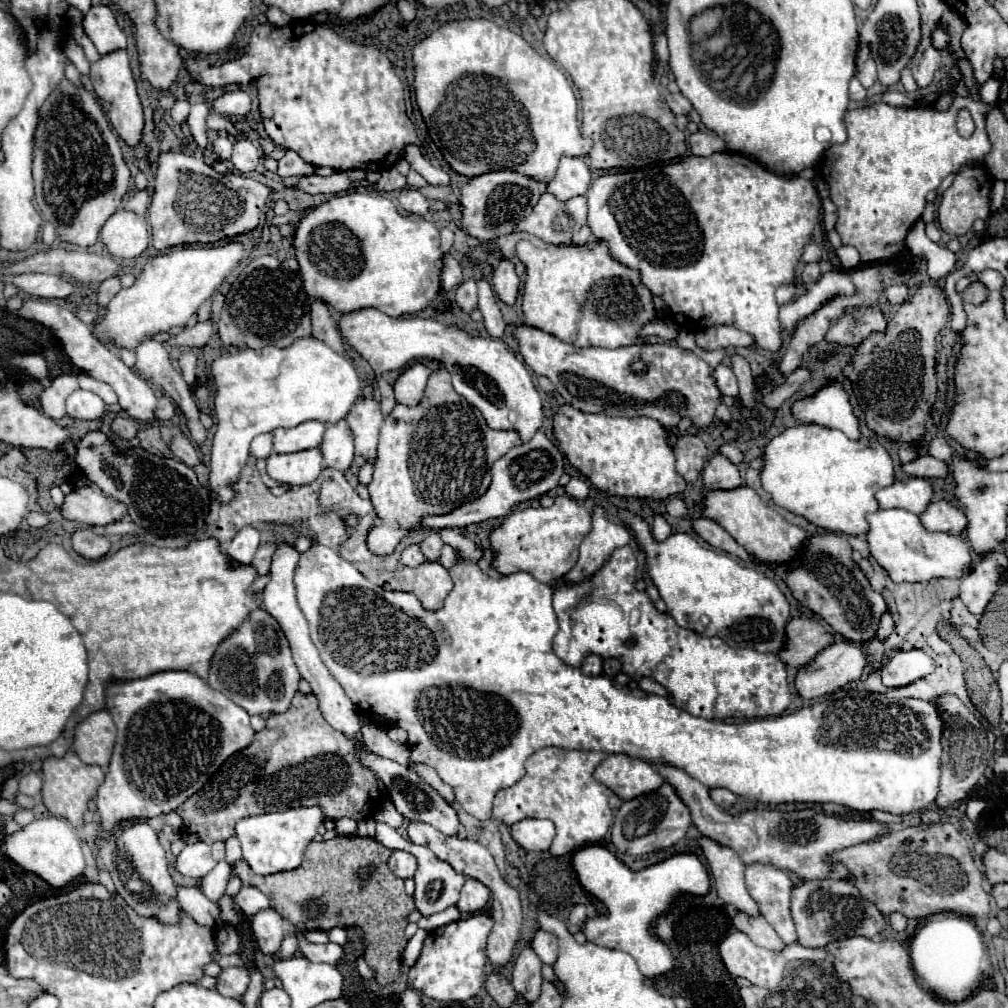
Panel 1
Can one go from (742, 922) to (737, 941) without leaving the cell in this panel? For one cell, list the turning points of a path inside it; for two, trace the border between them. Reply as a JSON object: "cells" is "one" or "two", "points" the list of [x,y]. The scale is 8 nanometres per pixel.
{"cells":"two","points":[[734,929],[744,932],[754,944],[772,952],[781,952],[787,945]]}

